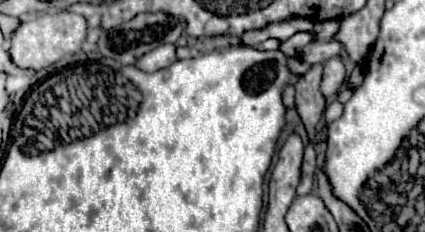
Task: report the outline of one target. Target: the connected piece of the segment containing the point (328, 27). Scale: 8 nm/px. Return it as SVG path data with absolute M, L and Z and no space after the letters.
M330 20L330 22L314 22L314 36L316 40L332 40L334 34L338 32L340 20Z

